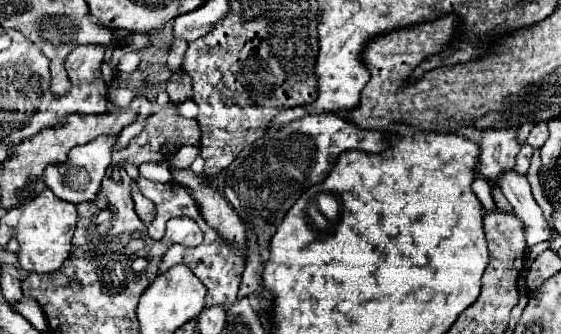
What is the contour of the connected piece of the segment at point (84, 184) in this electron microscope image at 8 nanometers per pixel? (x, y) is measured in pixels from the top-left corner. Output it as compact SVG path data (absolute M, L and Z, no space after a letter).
M101 135L95 141L73 147L69 151L69 159L65 163L49 165L43 171L41 183L45 187L49 187L55 195L59 195L61 199L65 199L65 201L69 201L73 205L95 199L95 195L99 193L99 187L101 187L101 179L105 177L105 171L107 171L107 167L111 163L111 157L115 153L115 141L117 139L119 139L119 135Z

